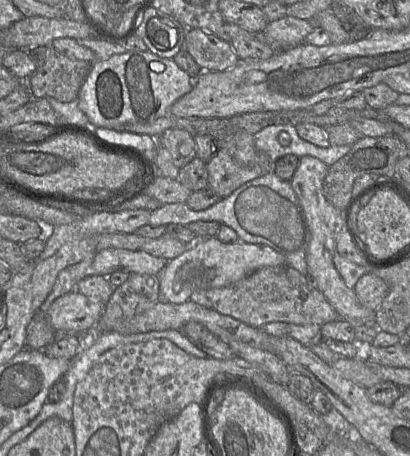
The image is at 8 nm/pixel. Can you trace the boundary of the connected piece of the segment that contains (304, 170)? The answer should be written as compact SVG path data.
M303 156L290 181L305 214L310 231L310 242L306 253L308 276L314 285L324 294L340 318L352 323L375 324L375 311L362 305L354 288L349 288L335 268L333 256L336 251L336 239L344 230L342 211L327 201L323 195L323 181L329 166L313 156Z

